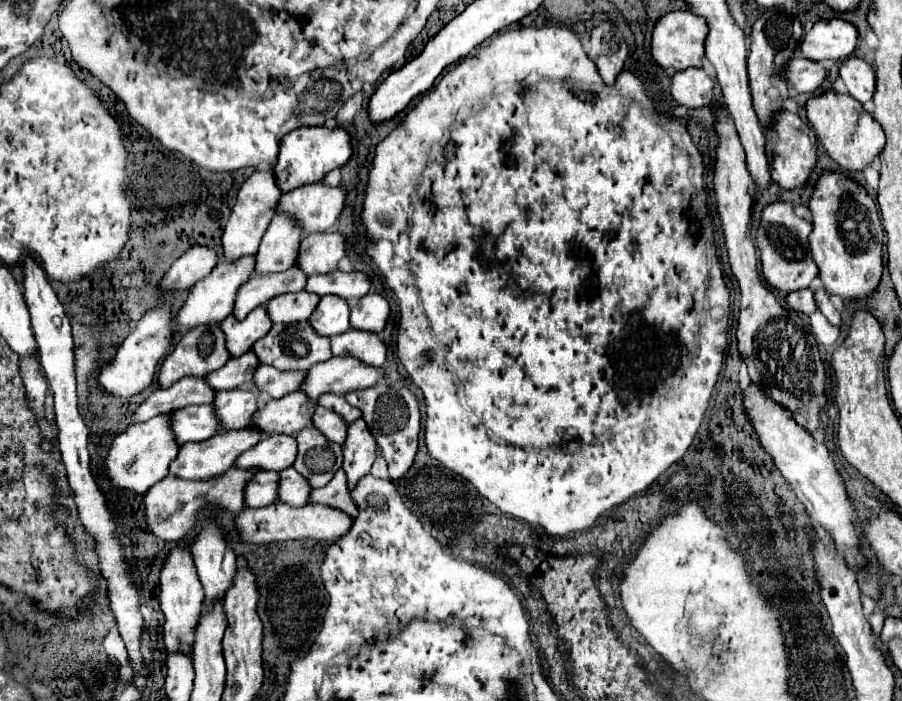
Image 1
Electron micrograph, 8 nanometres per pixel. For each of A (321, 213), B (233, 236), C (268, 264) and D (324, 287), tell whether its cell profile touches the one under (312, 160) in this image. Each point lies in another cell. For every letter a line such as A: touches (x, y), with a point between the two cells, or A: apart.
A: touches (302, 185)
B: touches (275, 181)
C: apart
D: apart

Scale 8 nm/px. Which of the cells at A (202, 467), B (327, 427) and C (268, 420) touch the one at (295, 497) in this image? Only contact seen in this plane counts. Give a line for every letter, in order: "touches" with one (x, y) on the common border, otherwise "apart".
A: apart
B: apart
C: apart

